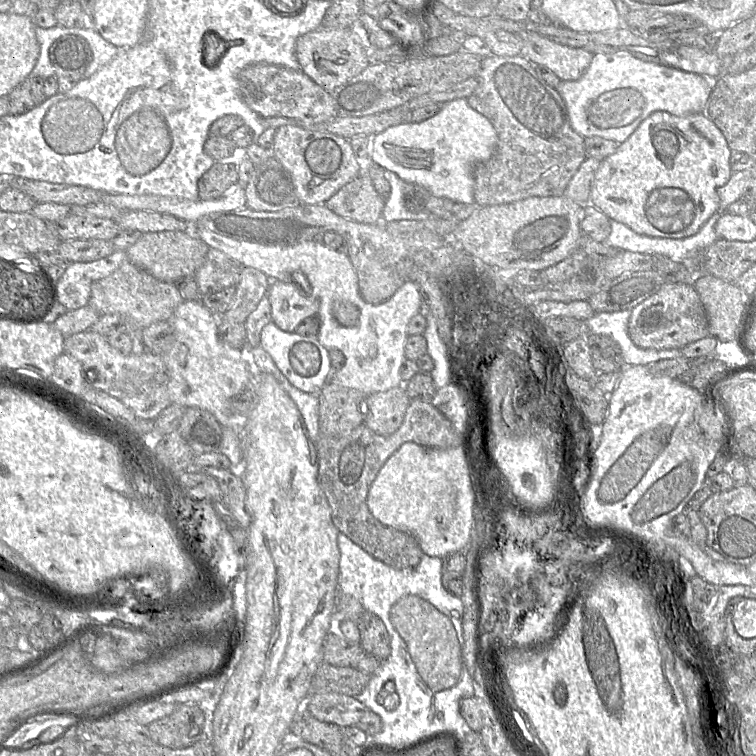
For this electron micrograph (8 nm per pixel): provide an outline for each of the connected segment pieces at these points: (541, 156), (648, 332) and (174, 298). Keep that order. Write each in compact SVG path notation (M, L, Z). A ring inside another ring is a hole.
M490 54L482 57L477 75L478 86L467 102L485 116L497 132L498 143L492 157L473 168L474 203L477 206L508 204L529 197L561 196L570 180L587 158L584 139L573 130L563 98L549 86L523 55L501 57Z
M665 283L652 296L631 311L628 335L642 349L681 349L685 345L707 337L708 319L704 306L693 285Z
M125 260L111 275L92 283L88 306L100 315L121 313L129 316L137 327L143 329L158 321L169 321L183 301L173 283L162 282Z

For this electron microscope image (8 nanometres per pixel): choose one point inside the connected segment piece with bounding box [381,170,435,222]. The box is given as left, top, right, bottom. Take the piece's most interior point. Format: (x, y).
(394, 209)

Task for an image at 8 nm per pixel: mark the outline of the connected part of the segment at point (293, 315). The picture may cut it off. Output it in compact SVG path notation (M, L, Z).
M272 280L270 281L267 291L267 296L271 305L271 321L275 323L278 328L289 333L294 332L304 319L317 316L319 310L319 300L311 295L306 295L306 293L298 289L294 283L299 283L299 281L286 283Z

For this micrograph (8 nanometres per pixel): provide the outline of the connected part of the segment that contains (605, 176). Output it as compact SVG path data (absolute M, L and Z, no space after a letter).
M662 111L653 112L641 122L628 139L618 145L618 148L613 154L601 161L593 179L590 193L590 204L599 209L610 220L622 223L641 235L671 239L681 239L695 235L707 220L720 209L720 199L717 190L729 181L733 173L730 167L731 154L732 151L723 133L705 112L685 116L675 116Z

